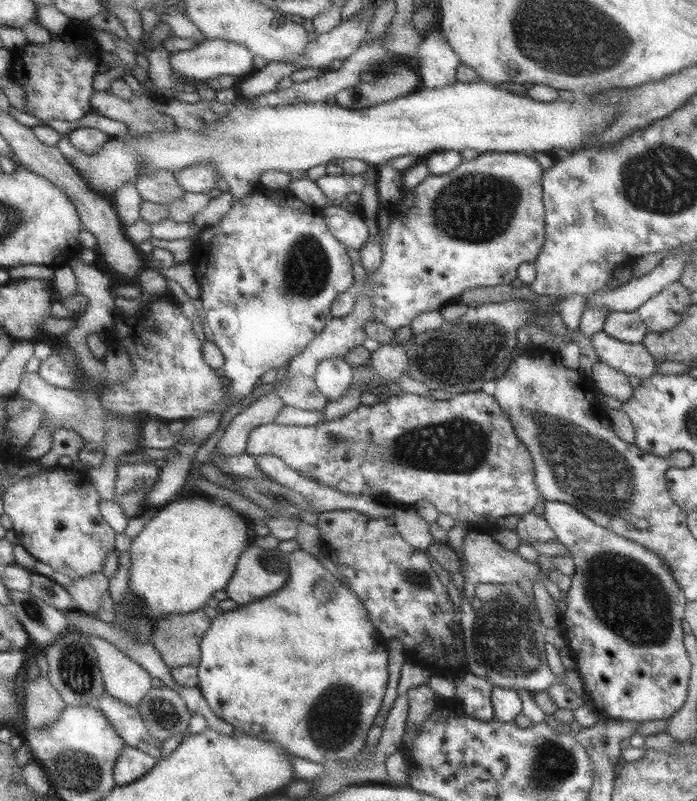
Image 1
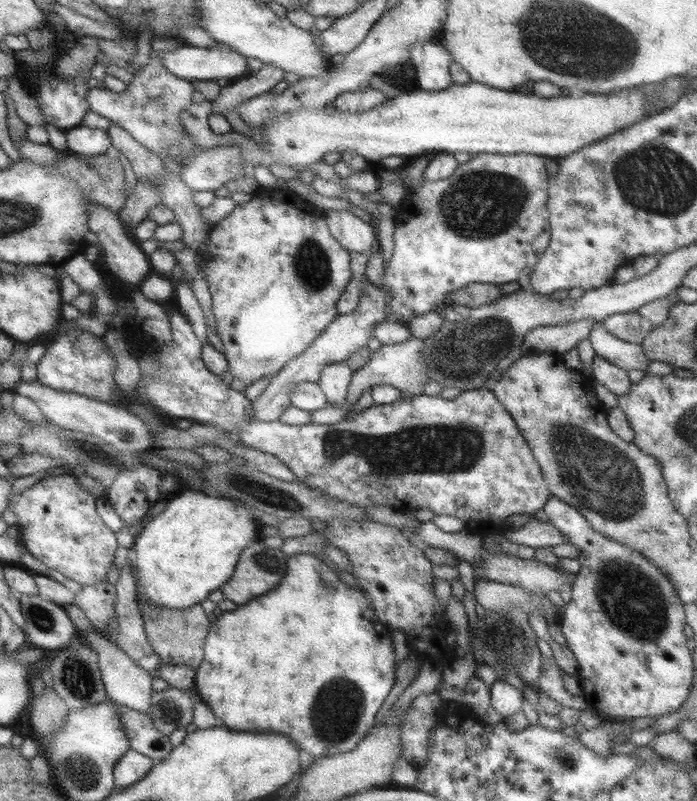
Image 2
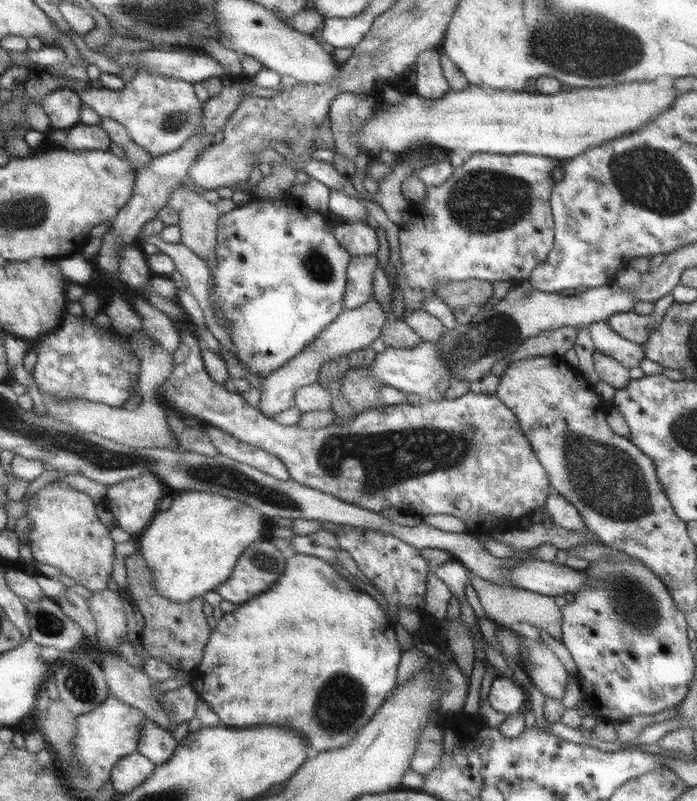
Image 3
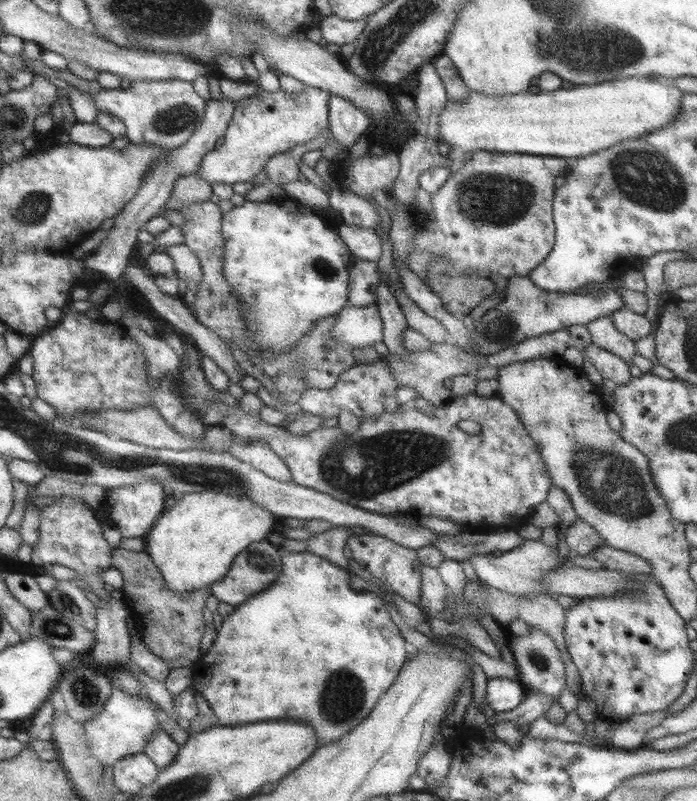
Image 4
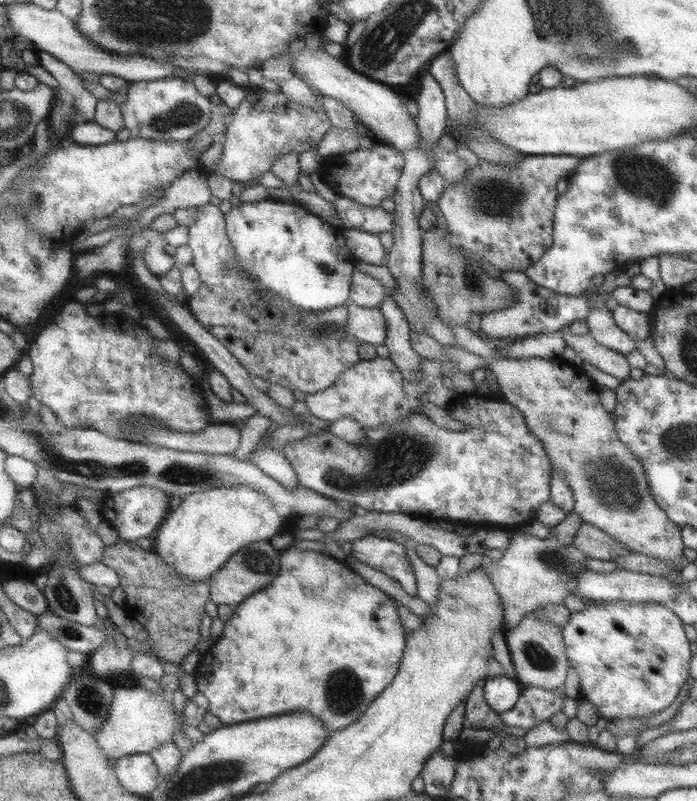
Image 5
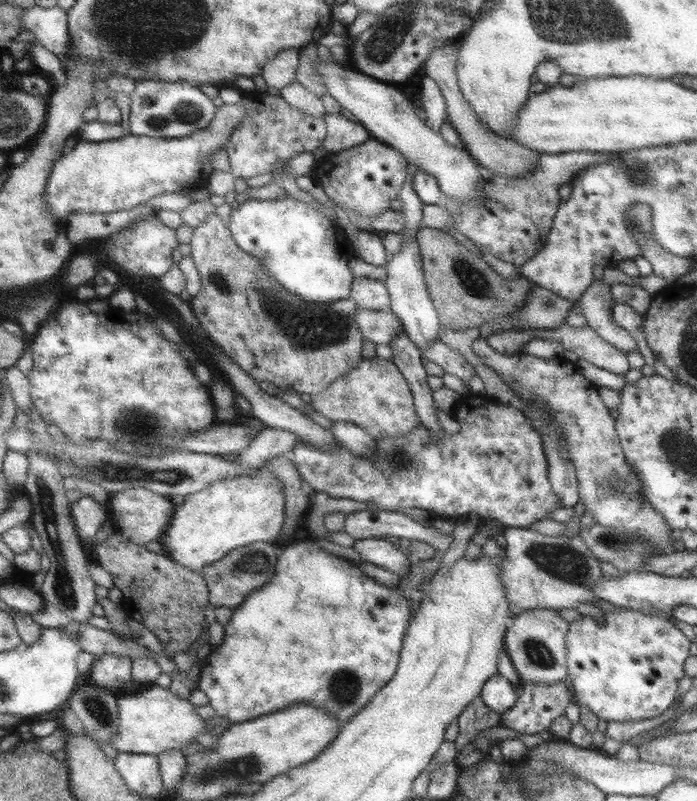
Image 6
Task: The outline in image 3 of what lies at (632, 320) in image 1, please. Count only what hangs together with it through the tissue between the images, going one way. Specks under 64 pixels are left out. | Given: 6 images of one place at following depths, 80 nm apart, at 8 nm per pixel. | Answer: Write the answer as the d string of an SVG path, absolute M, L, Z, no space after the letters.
M633 310L613 314L606 321L614 332L638 345L645 344L653 330L660 326L656 314L642 316Z

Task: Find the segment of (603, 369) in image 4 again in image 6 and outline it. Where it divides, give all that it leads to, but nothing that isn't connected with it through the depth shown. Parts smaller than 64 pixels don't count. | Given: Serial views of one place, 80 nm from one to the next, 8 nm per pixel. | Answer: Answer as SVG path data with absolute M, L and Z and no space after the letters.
M564 321L558 328L555 329L541 329L532 328L528 329L528 332L532 332L532 336L528 336L526 340L532 340L533 338L544 338L544 340L554 340L560 342L565 350L575 352L580 359L588 360L589 363L595 364L598 368L603 368L604 370L622 375L630 370L630 365L628 364L627 352L618 350L614 348L612 344L604 342L601 336L593 330L591 326L583 326L578 328L575 326L570 326L566 321Z

